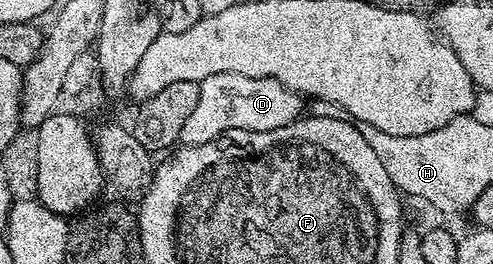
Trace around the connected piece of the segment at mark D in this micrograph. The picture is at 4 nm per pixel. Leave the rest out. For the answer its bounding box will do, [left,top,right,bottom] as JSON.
[178,74,303,146]

